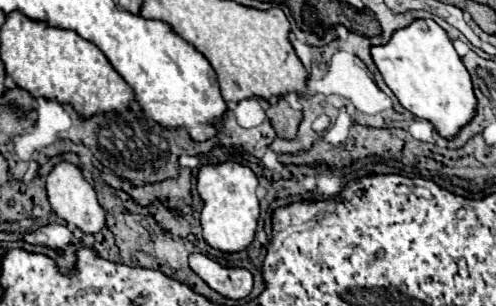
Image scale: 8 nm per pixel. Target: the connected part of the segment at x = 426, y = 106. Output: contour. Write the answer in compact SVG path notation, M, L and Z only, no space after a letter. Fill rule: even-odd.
M415 19L407 27L401 27L397 31L393 31L391 37L389 37L389 41L385 45L371 45L371 57L373 57L379 73L383 75L383 81L395 93L395 97L399 99L399 103L407 111L411 111L415 117L431 121L433 127L443 137L451 139L475 115L477 99L473 95L471 77L469 77L469 73L467 73L461 57L453 49L451 39L447 37L447 33L433 19Z

